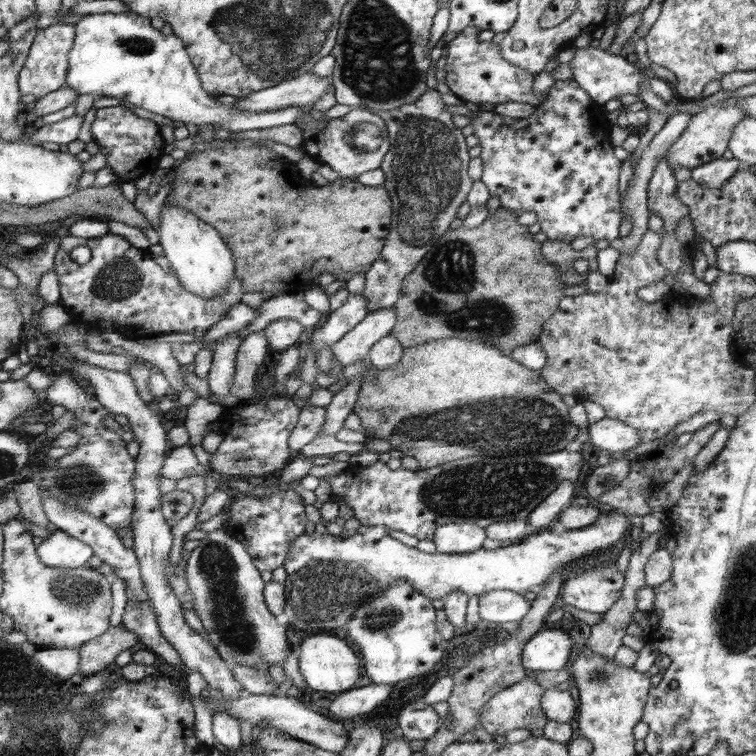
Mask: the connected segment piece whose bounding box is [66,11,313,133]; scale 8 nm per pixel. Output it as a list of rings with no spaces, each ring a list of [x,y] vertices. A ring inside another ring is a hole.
[[[90,14],[74,24],[76,39],[69,52],[69,73],[66,86],[80,95],[95,94],[120,98],[161,114],[172,120],[193,122],[197,126],[213,124],[233,132],[262,130],[297,122],[301,112],[311,111],[312,105],[293,106],[262,112],[243,112],[235,104],[214,102],[215,98],[201,87],[193,60],[181,37],[164,35],[150,25],[150,18],[138,14]]]

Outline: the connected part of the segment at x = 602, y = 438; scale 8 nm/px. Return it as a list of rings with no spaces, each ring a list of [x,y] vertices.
[[[604,418],[589,424],[588,432],[590,442],[610,456],[623,455],[640,445],[638,430],[620,420]]]

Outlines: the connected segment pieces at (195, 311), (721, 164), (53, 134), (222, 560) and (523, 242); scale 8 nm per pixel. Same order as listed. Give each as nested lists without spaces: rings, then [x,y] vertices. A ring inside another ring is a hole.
[[[109,233],[96,239],[87,239],[66,235],[61,238],[58,251],[54,259],[54,272],[58,277],[60,287],[59,304],[65,308],[73,321],[84,322],[89,327],[98,331],[114,331],[125,334],[130,340],[146,340],[154,335],[166,333],[188,332],[196,338],[203,337],[209,330],[227,313],[227,310],[241,302],[245,293],[241,278],[235,278],[229,282],[227,291],[215,298],[205,300],[189,290],[186,290],[181,281],[175,275],[175,270],[162,270],[155,259],[149,255],[148,249],[138,249],[128,243],[124,237]],[[76,246],[88,246],[91,250],[91,259],[84,265],[76,263],[70,257],[70,252]]]
[[[736,157],[716,159],[691,170],[691,177],[706,188],[723,187],[732,175],[741,167],[747,167]]]
[[[72,115],[70,118],[61,120],[58,123],[42,125],[39,128],[29,131],[30,137],[37,142],[54,142],[54,144],[68,144],[78,138],[80,126],[82,126],[83,116]]]
[[[224,528],[207,533],[204,539],[190,545],[190,558],[185,570],[188,590],[193,598],[193,609],[200,617],[203,629],[207,630],[207,640],[214,645],[220,658],[231,664],[257,669],[260,664],[282,665],[291,646],[286,637],[286,624],[265,603],[264,588],[267,582],[260,577],[261,569],[254,564],[253,556],[250,556],[239,540]]]
[[[500,207],[476,228],[461,226],[445,232],[402,281],[401,298],[392,305],[397,313],[397,323],[389,335],[397,338],[405,349],[445,338],[486,341],[484,336],[488,336],[488,342],[506,355],[516,347],[536,342],[545,323],[556,314],[566,284],[559,268],[540,252],[535,234],[530,234],[528,226],[522,226],[518,217],[516,212]]]

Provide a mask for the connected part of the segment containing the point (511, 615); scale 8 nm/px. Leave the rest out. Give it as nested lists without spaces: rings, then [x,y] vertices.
[[[491,590],[479,596],[478,614],[488,622],[520,622],[530,610],[531,603],[526,597],[511,590]]]

